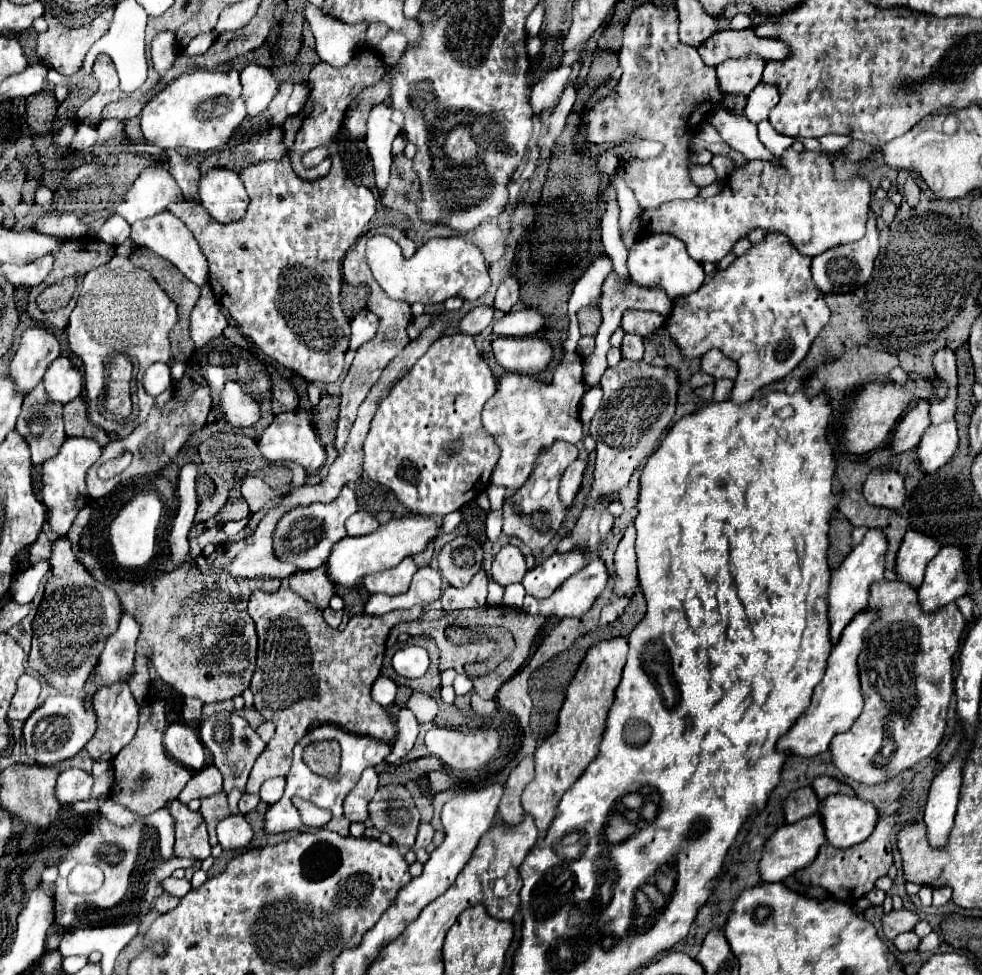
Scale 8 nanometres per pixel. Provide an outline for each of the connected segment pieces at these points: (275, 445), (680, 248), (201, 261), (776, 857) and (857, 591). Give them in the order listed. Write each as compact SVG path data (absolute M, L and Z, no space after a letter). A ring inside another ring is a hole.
M282 412L282 414L276 414L272 424L262 432L262 436L256 440L256 446L260 450L260 454L270 462L270 464L276 464L276 462L296 462L300 464L308 474L316 472L324 460L326 460L326 452L324 452L324 446L320 444L314 428L312 428L312 422L310 418L306 416L306 412Z
M652 234L636 240L628 254L628 270L634 284L646 288L662 288L672 302L696 292L704 282L702 264L692 260L686 252L684 242L670 234Z
M164 212L164 214L158 214L156 218L150 218L150 220L144 220L144 222L136 222L132 226L132 236L130 240L136 244L136 246L144 246L144 248L150 248L152 252L156 252L158 256L170 260L188 280L192 280L194 284L198 286L204 286L208 282L208 264L206 264L206 258L202 256L202 250L200 246L194 242L190 230L170 212Z
M812 814L812 818L804 818L796 824L786 824L780 830L774 832L774 836L766 842L762 860L760 860L760 872L764 882L780 882L782 878L790 876L794 870L802 870L810 866L818 854L818 848L826 842L824 834L824 822L820 814Z
M870 528L866 532L864 540L846 556L846 560L840 564L840 568L832 572L832 580L830 580L830 610L828 610L832 644L838 642L840 632L852 620L852 616L856 612L864 610L864 606L868 604L870 586L874 582L884 580L884 572L886 572L886 552L888 552L888 538L886 538L884 530Z

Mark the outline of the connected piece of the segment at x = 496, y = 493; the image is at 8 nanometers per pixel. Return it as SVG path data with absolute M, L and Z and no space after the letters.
M488 486L486 492L488 492L488 498L490 498L490 512L500 510L500 506L502 506L502 502L504 502L506 490L500 488L500 486Z

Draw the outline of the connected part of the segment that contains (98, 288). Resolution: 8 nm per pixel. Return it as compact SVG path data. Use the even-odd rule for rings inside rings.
M116 254L104 266L90 270L84 278L82 292L78 296L76 308L72 310L68 324L68 344L74 354L80 356L84 364L84 390L88 398L90 416L104 416L100 398L106 388L108 360L120 354L136 358L140 370L140 394L138 406L144 406L144 416L148 416L154 398L144 392L142 376L154 362L170 362L170 330L178 322L176 302L160 288L148 272L132 264L130 256Z

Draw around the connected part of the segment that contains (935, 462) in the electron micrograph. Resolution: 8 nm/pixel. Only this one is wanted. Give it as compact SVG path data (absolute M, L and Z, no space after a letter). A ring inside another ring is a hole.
M954 420L944 422L940 426L930 426L918 444L918 458L922 470L934 474L952 458L956 448L958 448L958 430Z

